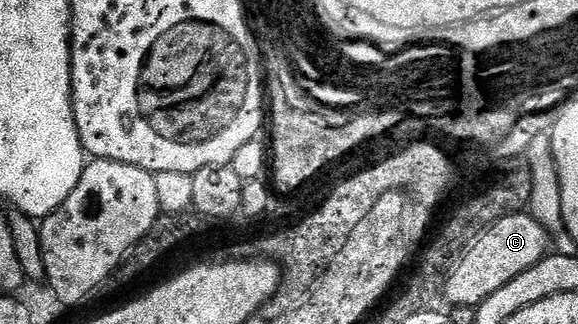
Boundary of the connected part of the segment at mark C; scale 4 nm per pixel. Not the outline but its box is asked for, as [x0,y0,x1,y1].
[444,212,552,306]

